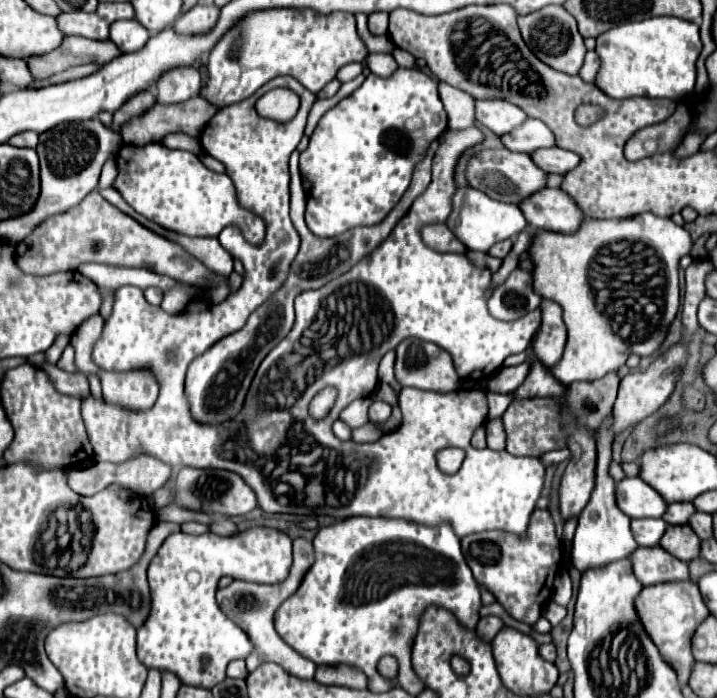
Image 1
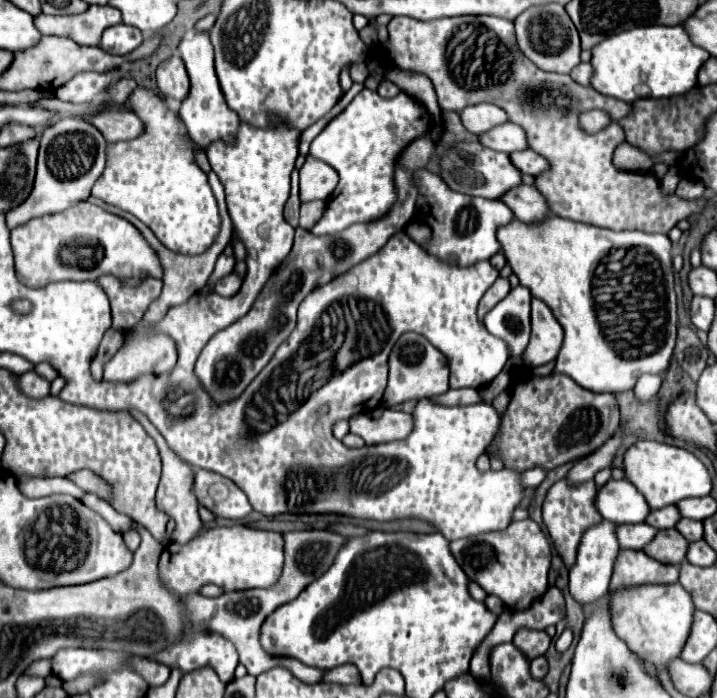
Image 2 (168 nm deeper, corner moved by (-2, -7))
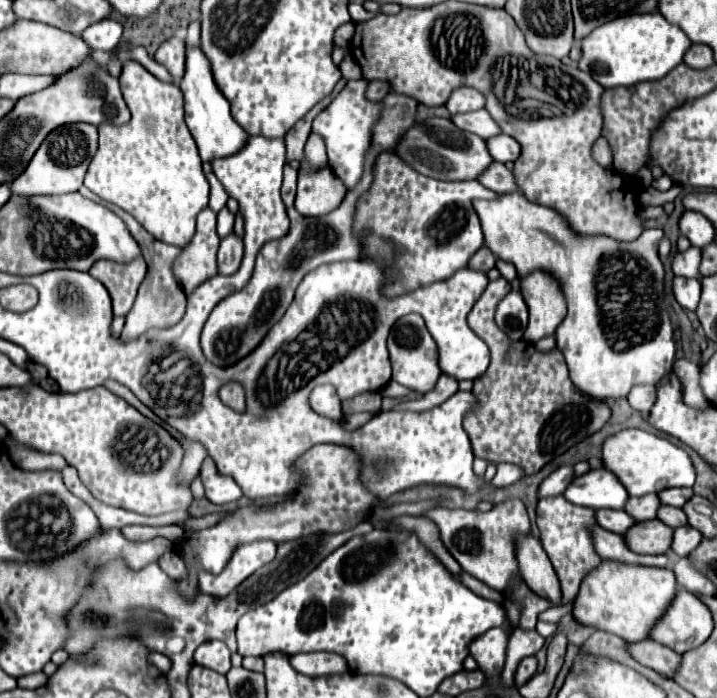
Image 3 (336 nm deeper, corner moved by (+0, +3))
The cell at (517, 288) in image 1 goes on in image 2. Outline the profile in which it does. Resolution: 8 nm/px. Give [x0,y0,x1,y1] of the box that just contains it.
[484,286,532,358]

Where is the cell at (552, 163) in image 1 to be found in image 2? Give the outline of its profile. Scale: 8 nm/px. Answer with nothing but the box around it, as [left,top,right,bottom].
[510,150,550,176]

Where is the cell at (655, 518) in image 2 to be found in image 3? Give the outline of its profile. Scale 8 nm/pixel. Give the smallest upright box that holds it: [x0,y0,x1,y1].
[624,494,660,522]

